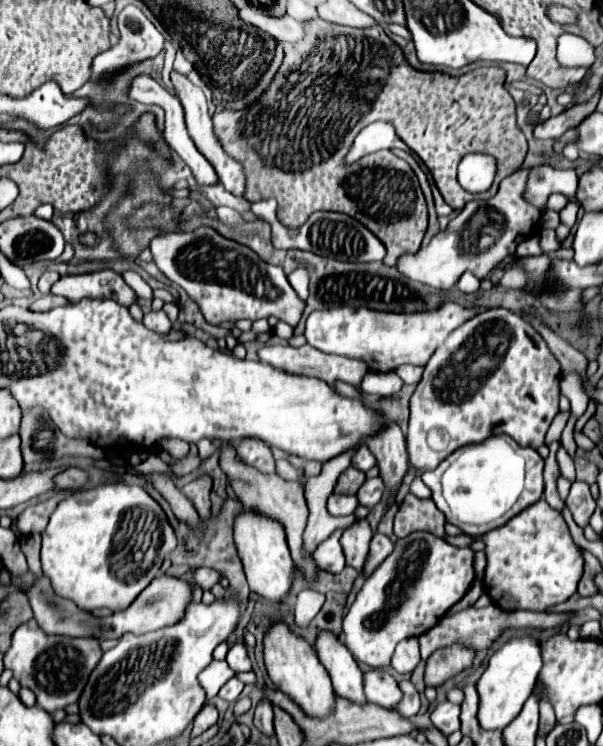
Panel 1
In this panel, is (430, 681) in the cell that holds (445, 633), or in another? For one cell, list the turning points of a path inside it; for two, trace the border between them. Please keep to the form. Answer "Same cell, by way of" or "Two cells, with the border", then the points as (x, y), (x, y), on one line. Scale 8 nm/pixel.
Two cells, with the border (427, 661), (435, 651), (456, 642), (461, 642), (477, 650)

